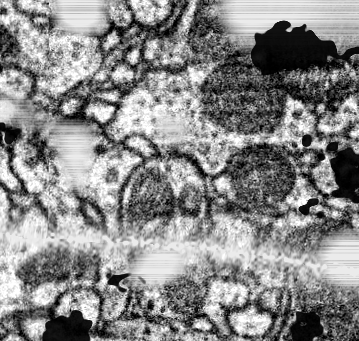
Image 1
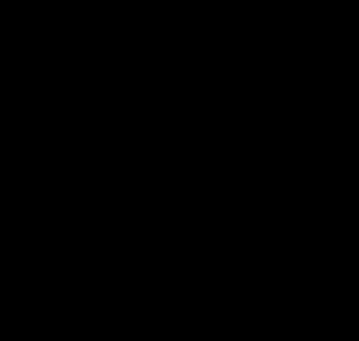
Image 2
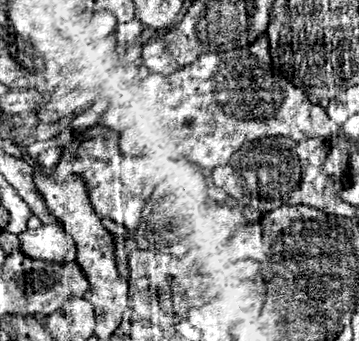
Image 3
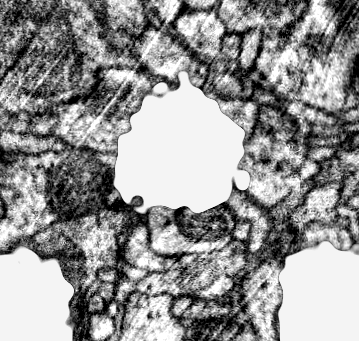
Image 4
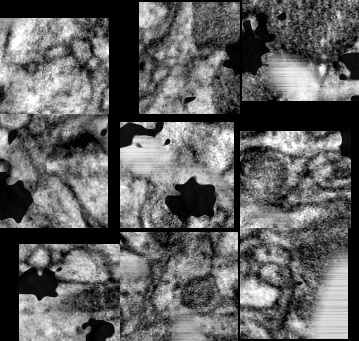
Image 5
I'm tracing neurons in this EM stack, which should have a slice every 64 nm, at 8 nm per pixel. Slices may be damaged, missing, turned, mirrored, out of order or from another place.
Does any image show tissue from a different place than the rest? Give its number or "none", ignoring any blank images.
none

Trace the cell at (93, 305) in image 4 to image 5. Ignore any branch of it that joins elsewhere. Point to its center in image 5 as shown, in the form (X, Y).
(272, 273)

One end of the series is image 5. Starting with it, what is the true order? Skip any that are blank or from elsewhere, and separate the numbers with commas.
5, 1, 3, 4

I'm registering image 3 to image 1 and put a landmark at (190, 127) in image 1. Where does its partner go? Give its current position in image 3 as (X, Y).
(193, 119)

